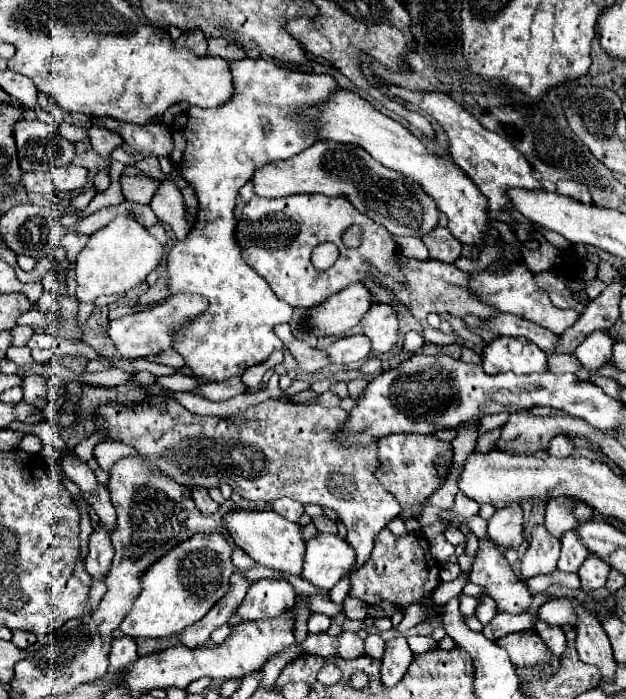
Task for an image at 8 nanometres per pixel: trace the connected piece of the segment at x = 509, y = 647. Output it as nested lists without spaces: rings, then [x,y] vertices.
[[[533,630],[507,634],[499,640],[495,640],[495,644],[507,650],[507,654],[515,666],[537,666],[537,664],[551,662],[551,658],[553,658],[553,652]]]

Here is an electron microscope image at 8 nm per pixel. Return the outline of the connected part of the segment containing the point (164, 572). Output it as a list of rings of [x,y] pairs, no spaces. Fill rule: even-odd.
[[[221,530],[199,532],[171,548],[141,576],[141,592],[137,594],[131,612],[123,618],[119,626],[121,632],[133,638],[165,638],[199,622],[229,590],[229,578],[235,570],[231,552],[233,548]]]

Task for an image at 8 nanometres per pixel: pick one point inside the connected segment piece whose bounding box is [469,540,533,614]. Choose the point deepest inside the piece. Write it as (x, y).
(490, 569)

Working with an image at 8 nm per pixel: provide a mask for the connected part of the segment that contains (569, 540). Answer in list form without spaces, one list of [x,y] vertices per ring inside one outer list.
[[[571,530],[561,540],[561,556],[559,556],[557,568],[563,572],[577,572],[587,556],[589,556],[589,550],[581,542],[581,536],[575,534],[575,530]]]

